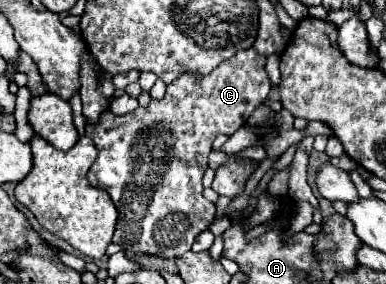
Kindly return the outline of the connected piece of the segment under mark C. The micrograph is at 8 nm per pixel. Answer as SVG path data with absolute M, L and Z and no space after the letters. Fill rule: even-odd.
M249 48L239 50L235 56L219 64L209 76L179 76L173 84L167 86L167 94L163 100L151 100L151 104L147 106L147 114L143 114L143 108L137 108L135 112L125 116L115 116L113 112L105 110L97 122L89 122L85 134L95 142L99 156L93 162L93 168L87 172L87 180L91 186L107 190L119 210L113 244L119 244L125 254L151 254L165 260L179 258L189 252L193 240L215 220L215 204L203 198L201 186L211 144L219 134L233 134L237 128L241 128L247 122L247 116L265 102L269 88L271 80L265 72L265 56L259 56L257 52L253 52L253 48ZM137 160L159 160L159 172L143 174Z

